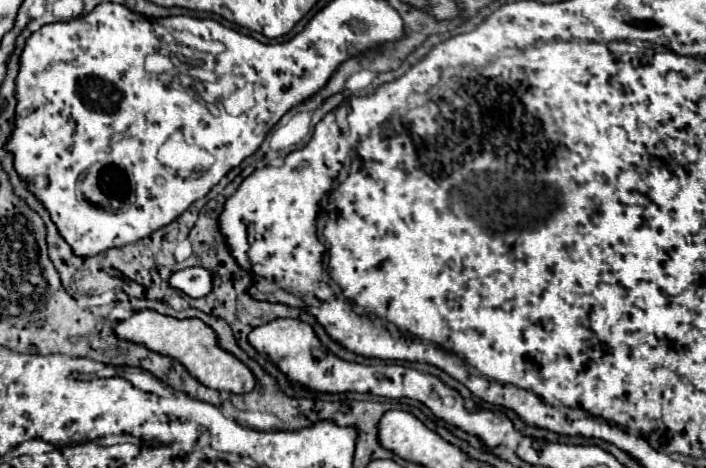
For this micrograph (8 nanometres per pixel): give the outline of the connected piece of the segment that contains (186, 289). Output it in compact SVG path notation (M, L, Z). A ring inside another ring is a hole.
M194 266L178 270L168 280L170 288L180 290L190 298L204 298L212 290L212 274L206 268Z

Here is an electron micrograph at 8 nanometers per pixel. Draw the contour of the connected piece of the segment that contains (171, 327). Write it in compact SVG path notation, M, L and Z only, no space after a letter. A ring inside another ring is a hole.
M142 310L142 312L132 314L128 320L118 322L112 330L120 340L136 342L140 346L148 346L148 350L152 352L164 354L168 358L176 358L200 384L212 390L230 392L230 394L246 394L256 386L254 374L232 354L220 350L216 344L214 330L198 318L178 320L178 318L162 316L154 310Z

